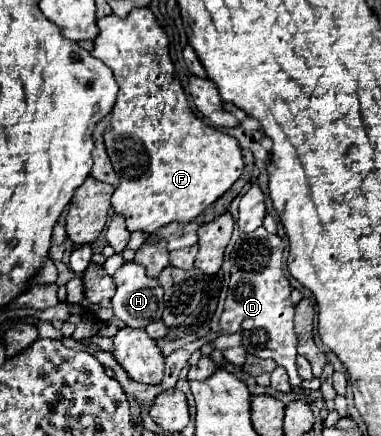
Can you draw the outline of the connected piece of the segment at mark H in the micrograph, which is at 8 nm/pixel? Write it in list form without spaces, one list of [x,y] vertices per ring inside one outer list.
[[[127,262],[115,276],[117,292],[111,298],[115,316],[131,328],[147,328],[151,322],[161,320],[163,288],[155,278],[145,274],[145,268]]]

